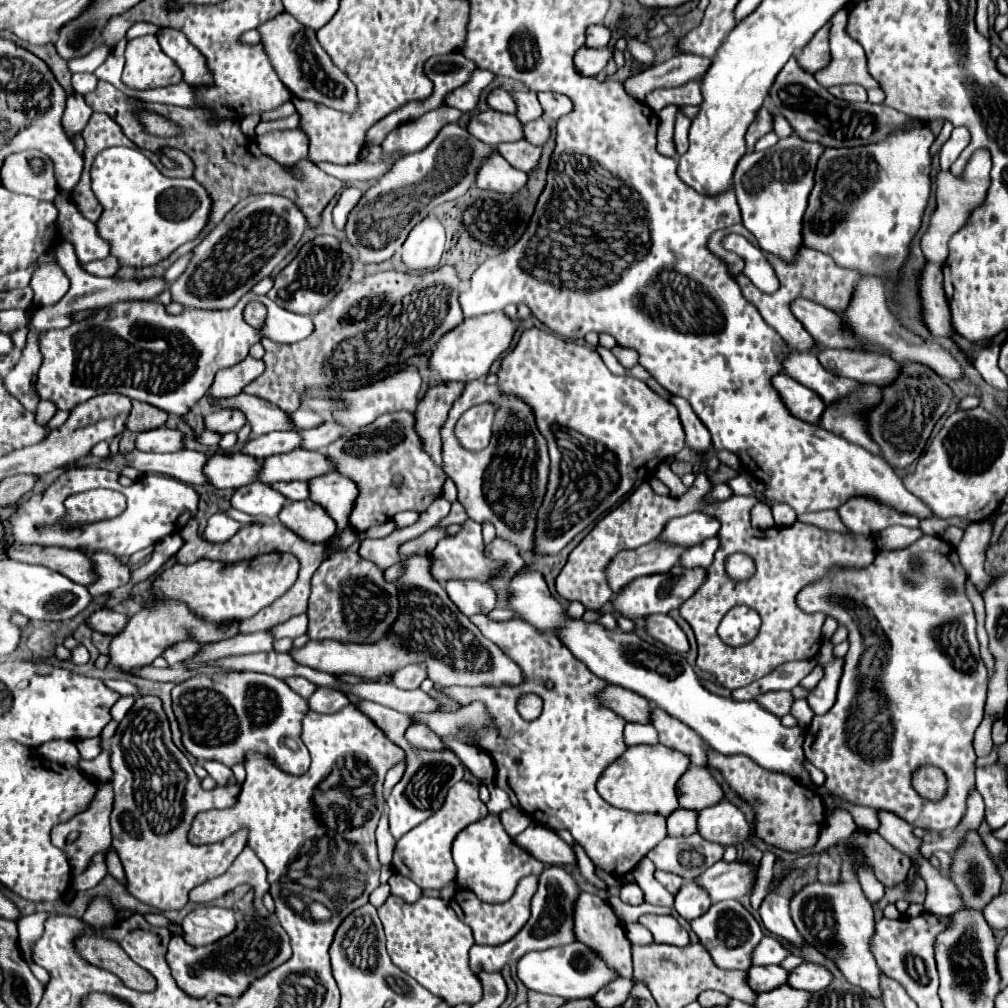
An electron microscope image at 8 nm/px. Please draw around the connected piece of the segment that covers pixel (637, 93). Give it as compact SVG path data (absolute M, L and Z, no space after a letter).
M677 55L661 65L653 65L633 77L627 77L623 81L623 87L627 95L635 97L637 101L645 101L647 93L653 89L663 87L679 87L685 85L691 79L699 79L705 75L705 69L709 67L709 59L693 57L693 55Z

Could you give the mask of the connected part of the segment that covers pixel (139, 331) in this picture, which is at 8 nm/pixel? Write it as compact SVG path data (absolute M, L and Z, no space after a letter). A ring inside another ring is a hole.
M247 293L231 309L185 309L183 315L169 315L163 303L157 301L119 301L109 307L99 307L95 313L83 321L73 321L65 329L53 329L41 335L43 363L37 375L37 395L43 401L55 403L59 411L73 411L81 401L87 401L101 393L119 393L129 399L137 399L155 405L167 413L185 415L209 393L209 387L219 369L233 367L249 355L249 347L261 339L271 339L275 343L295 343L313 333L313 317L297 315L285 311L265 295ZM249 301L259 301L267 307L267 319L261 329L251 327L243 319L243 309Z

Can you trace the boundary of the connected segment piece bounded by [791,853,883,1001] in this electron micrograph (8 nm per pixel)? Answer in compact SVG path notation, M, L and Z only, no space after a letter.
M847 853L841 863L841 883L823 885L815 881L807 885L805 889L801 889L801 893L797 893L791 899L791 915L803 939L815 949L819 949L827 959L831 959L851 985L861 987L873 999L879 999L879 1001L883 999L883 991L881 991L883 971L877 965L871 951L871 939L875 935L873 909L859 887L857 875L853 873L853 867L849 865Z

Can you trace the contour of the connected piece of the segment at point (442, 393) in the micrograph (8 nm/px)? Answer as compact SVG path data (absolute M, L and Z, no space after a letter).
M441 383L431 387L415 409L415 431L421 439L423 451L433 459L435 465L441 465L441 437L439 431L447 419L447 413L455 399L461 395L463 383Z

